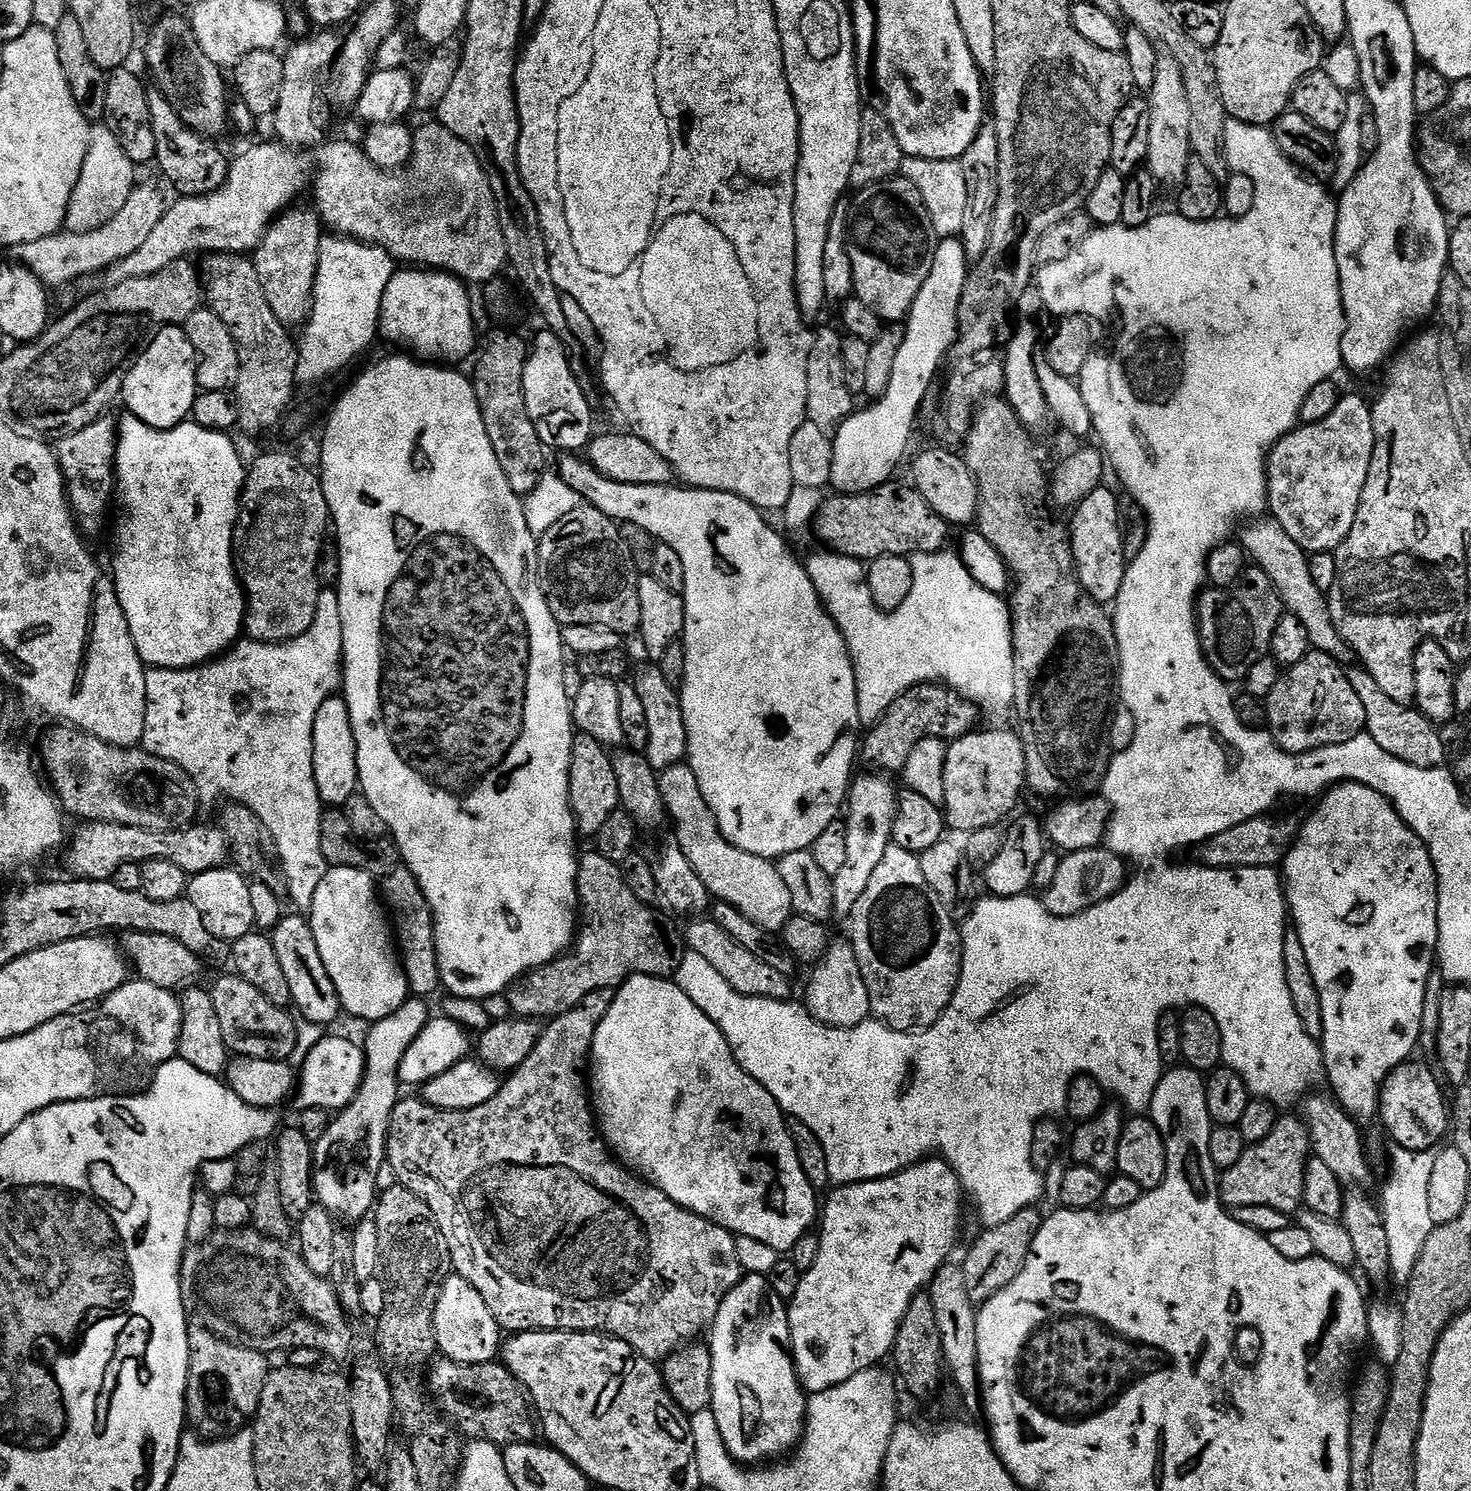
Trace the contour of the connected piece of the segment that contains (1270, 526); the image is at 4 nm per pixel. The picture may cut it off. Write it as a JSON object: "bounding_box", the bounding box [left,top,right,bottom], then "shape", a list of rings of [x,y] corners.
{"bounding_box":[1238,518,1354,662],"shape":[[[1256,518],[1243,525],[1238,540],[1245,552],[1248,553],[1251,563],[1261,568],[1268,575],[1270,582],[1280,595],[1280,601],[1284,604],[1284,611],[1287,615],[1298,618],[1306,629],[1306,638],[1309,645],[1315,651],[1322,654],[1330,654],[1341,662],[1348,662],[1353,659],[1354,653],[1348,647],[1347,642],[1338,634],[1338,630],[1332,625],[1330,610],[1328,609],[1328,597],[1314,586],[1314,578],[1310,578],[1310,566],[1308,565],[1309,553],[1305,552],[1278,521],[1271,518]]]}

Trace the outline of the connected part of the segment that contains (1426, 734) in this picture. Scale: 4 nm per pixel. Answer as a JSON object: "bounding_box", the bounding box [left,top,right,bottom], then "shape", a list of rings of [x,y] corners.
{"bounding_box":[1347,666,1446,768],"shape":[[[1363,666],[1349,667],[1347,669],[1350,678],[1350,686],[1354,686],[1354,694],[1358,694],[1358,699],[1362,701],[1362,710],[1366,710],[1366,722],[1364,727],[1367,735],[1374,738],[1374,742],[1378,742],[1378,746],[1382,746],[1382,750],[1386,750],[1386,754],[1394,754],[1394,758],[1402,758],[1402,762],[1410,762],[1410,766],[1422,766],[1423,768],[1439,768],[1446,760],[1446,740],[1439,736],[1437,725],[1428,720],[1415,707],[1407,704],[1399,704],[1394,702],[1394,698],[1389,698],[1378,686],[1378,682],[1374,682],[1374,678],[1370,678],[1368,671]]]}

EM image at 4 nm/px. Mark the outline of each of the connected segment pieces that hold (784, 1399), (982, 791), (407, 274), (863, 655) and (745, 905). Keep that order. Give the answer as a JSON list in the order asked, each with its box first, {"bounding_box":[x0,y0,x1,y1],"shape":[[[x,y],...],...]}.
[{"bounding_box":[711,1275,808,1466],"shape":[[[745,1275],[734,1286],[734,1290],[725,1294],[716,1320],[712,1323],[711,1336],[711,1410],[728,1453],[745,1466],[760,1466],[791,1453],[801,1443],[808,1402],[796,1376],[796,1361],[792,1358],[792,1335],[786,1300],[771,1288],[768,1277]]]},{"bounding_box":[943,730,1026,834],"shape":[[[973,730],[951,741],[947,750],[943,807],[951,831],[953,828],[956,832],[971,834],[974,830],[982,830],[982,826],[1001,823],[1017,811],[1020,791],[1026,788],[1026,754],[1015,731]]]},{"bounding_box":[378,268,478,365],"shape":[[[420,268],[398,270],[388,282],[383,294],[378,324],[379,337],[402,347],[399,349],[413,354],[421,361],[457,365],[456,362],[466,359],[469,355],[470,358],[478,346],[478,340],[476,344],[476,322],[467,290],[469,291],[467,285],[459,277],[443,270]]]},{"bounding_box":[806,550,1014,725],"shape":[[[831,550],[819,551],[806,560],[806,567],[810,582],[814,582],[814,590],[818,590],[824,607],[844,635],[856,675],[861,725],[875,724],[880,715],[906,690],[929,682],[939,682],[953,688],[971,700],[983,715],[984,712],[988,716],[1004,716],[1007,712],[1009,715],[1014,704],[1012,613],[999,595],[976,584],[955,551],[917,552],[911,557],[914,586],[910,586],[906,602],[902,602],[902,606],[892,612],[882,612],[876,607],[866,579],[866,568],[861,561],[849,556],[838,556]]]},{"bounding_box":[658,762,794,933],"shape":[[[687,762],[670,765],[658,772],[660,793],[670,828],[676,831],[674,843],[686,854],[690,866],[694,866],[698,878],[702,878],[713,901],[721,900],[734,910],[746,914],[750,922],[762,926],[762,930],[779,933],[794,915],[790,902],[790,889],[778,874],[775,863],[761,856],[743,852],[724,837],[706,798],[702,798],[702,786],[694,778],[694,770]]]}]

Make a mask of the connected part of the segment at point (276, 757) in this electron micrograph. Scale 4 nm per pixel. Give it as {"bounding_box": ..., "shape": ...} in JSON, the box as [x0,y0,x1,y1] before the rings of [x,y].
{"bounding_box":[142,586,344,910],"shape":[[[324,586],[318,594],[314,622],[310,622],[310,630],[306,630],[306,634],[298,638],[285,640],[282,644],[263,644],[260,640],[241,638],[227,652],[196,668],[148,668],[144,673],[146,678],[146,726],[142,741],[144,751],[178,765],[196,785],[201,801],[216,800],[219,796],[225,796],[223,798],[225,801],[245,804],[250,810],[254,810],[254,814],[258,814],[258,818],[266,826],[266,830],[270,830],[276,843],[275,855],[282,869],[286,896],[289,896],[298,907],[304,908],[300,910],[311,909],[314,893],[318,891],[318,886],[330,867],[322,854],[322,838],[320,837],[320,827],[326,808],[318,794],[318,786],[314,782],[314,718],[318,718],[318,710],[322,710],[322,702],[337,695],[342,684],[343,663],[344,639],[342,638],[340,593],[335,587]]]}

